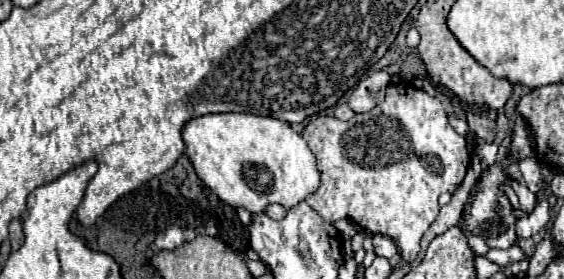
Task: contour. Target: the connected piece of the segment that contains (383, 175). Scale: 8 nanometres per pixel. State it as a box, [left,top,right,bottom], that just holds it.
[301,82,471,262]

